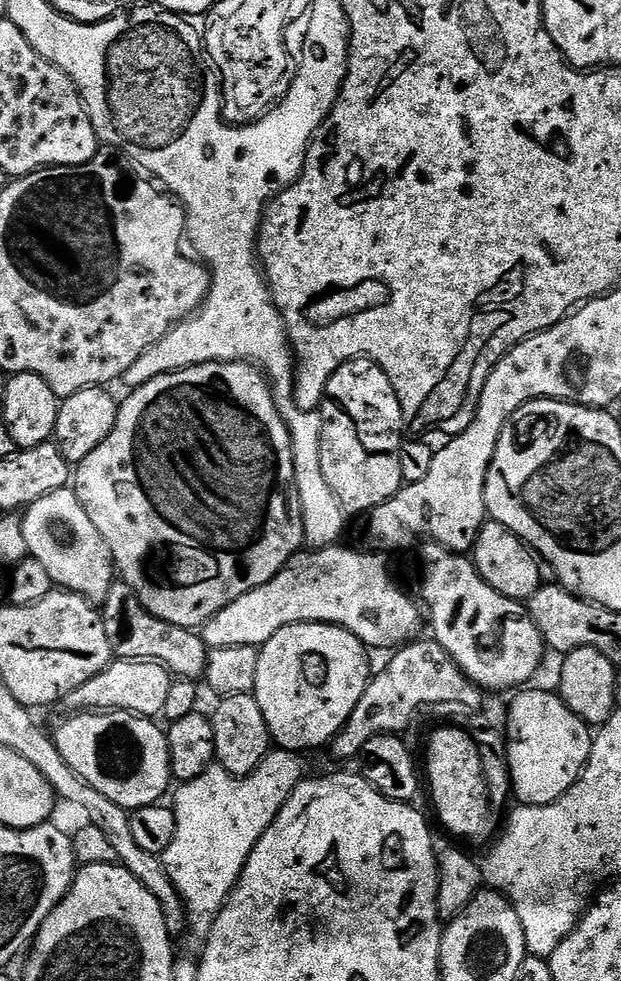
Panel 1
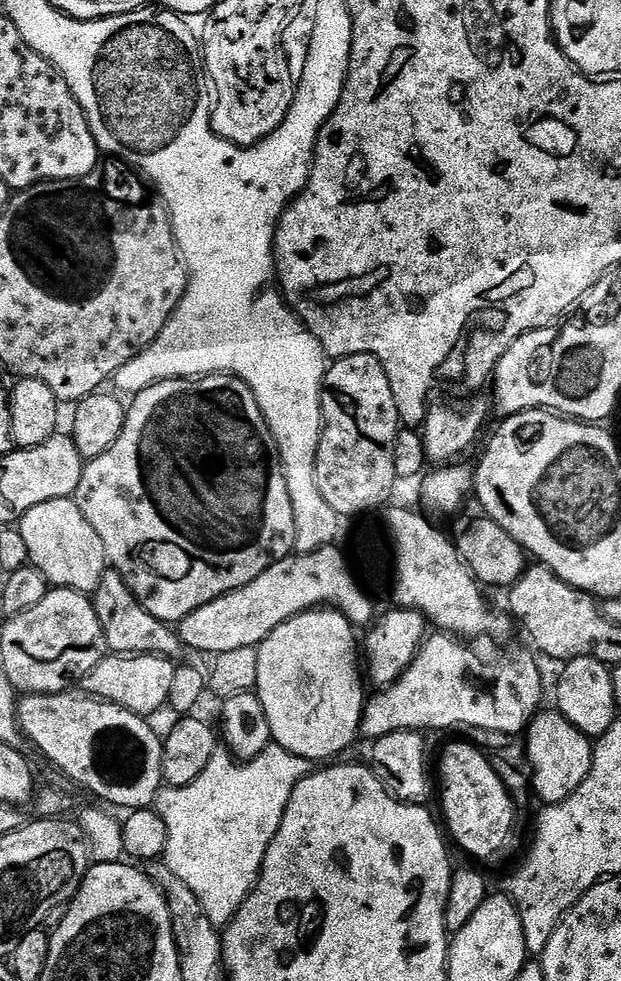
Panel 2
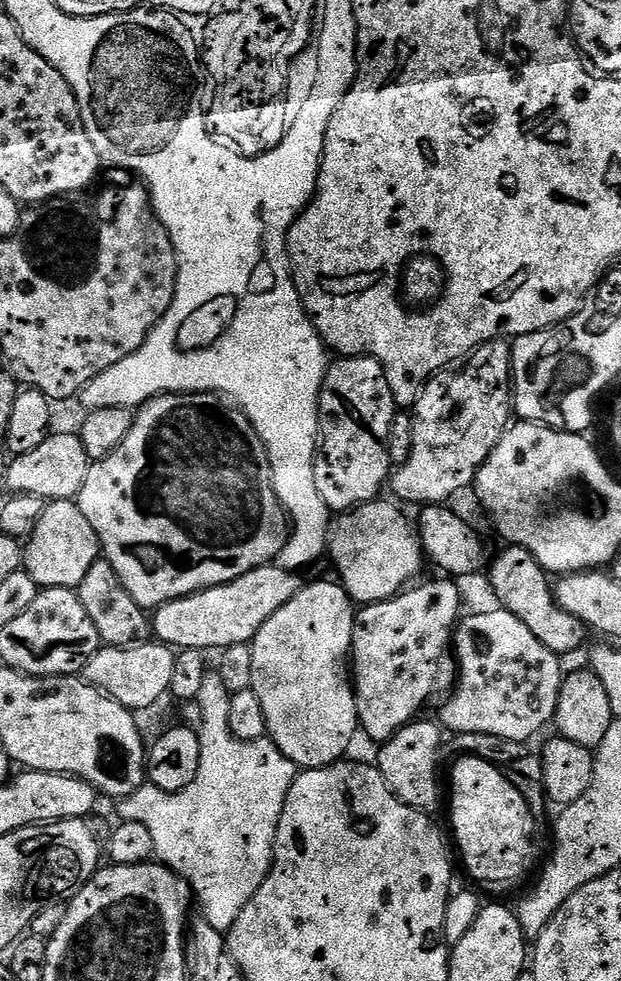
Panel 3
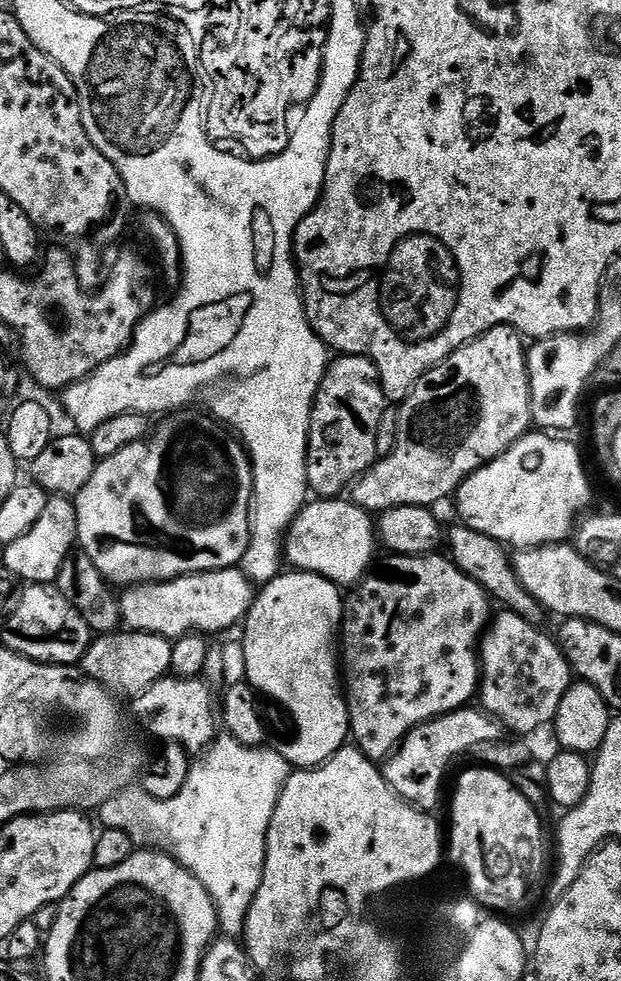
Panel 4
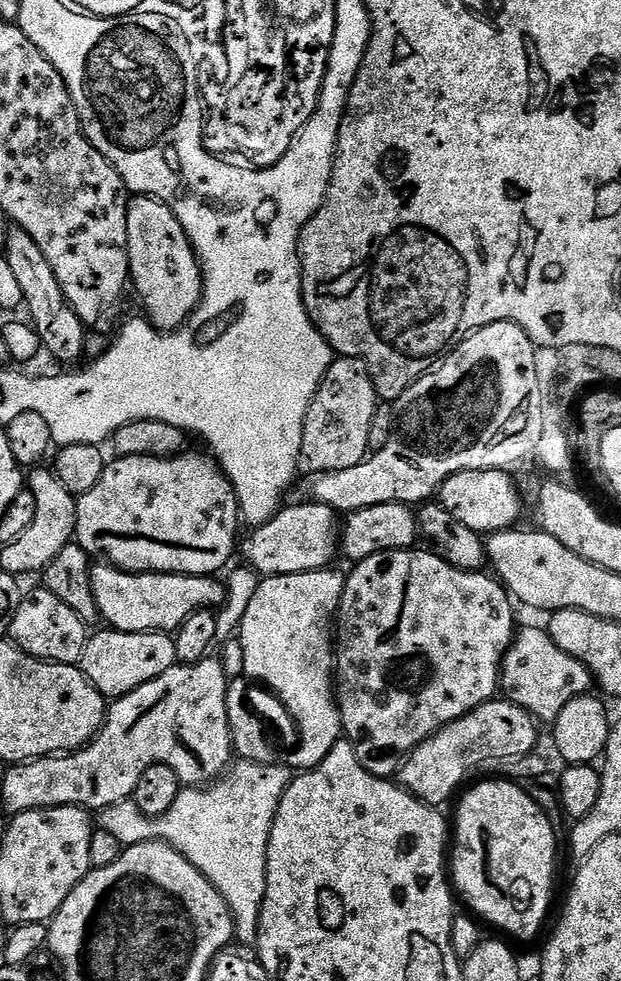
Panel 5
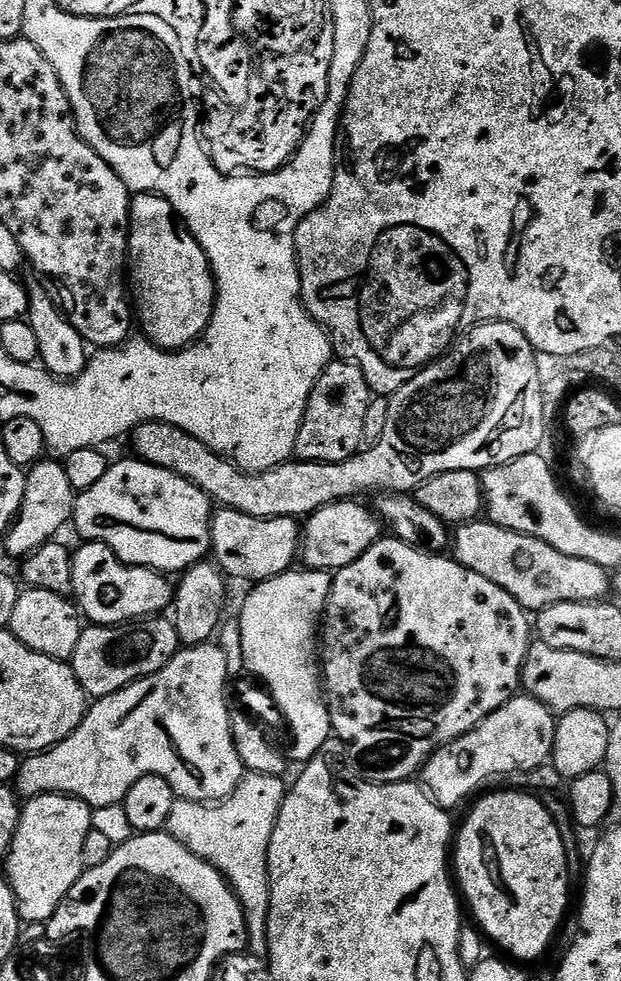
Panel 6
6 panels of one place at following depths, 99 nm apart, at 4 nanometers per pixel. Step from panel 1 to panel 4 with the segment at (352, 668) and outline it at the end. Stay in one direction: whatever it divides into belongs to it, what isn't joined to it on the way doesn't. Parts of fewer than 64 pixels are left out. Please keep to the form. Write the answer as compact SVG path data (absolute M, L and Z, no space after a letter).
M288 570L271 577L265 584L268 585L261 592L259 589L252 609L242 621L246 682L261 697L273 696L292 715L296 723L296 737L278 748L286 762L296 770L318 768L350 740L348 701L342 695L342 680L338 675L338 637L342 632L346 600L337 585L313 572Z

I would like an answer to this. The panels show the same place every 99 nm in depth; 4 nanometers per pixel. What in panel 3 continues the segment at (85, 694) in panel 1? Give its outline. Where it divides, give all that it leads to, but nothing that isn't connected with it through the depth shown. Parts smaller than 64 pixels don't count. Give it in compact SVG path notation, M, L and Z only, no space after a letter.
M137 642L127 648L101 646L86 662L83 679L93 688L116 700L129 710L152 708L169 695L170 678L174 675L176 652L167 644Z

